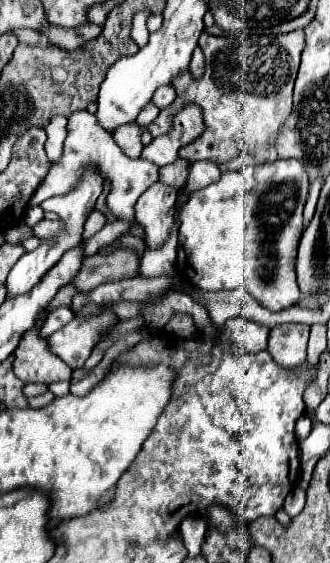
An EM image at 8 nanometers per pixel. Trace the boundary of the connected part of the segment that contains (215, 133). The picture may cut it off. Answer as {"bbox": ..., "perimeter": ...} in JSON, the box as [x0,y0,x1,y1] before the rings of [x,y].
{"bbox":[147,31,305,165],"perimeter":[[[203,31],[199,37],[199,47],[205,55],[203,77],[195,79],[189,71],[183,71],[177,75],[177,79],[173,79],[177,99],[169,107],[161,109],[159,117],[147,127],[149,133],[153,137],[165,135],[171,127],[173,115],[185,103],[197,103],[203,107],[207,125],[203,145],[181,148],[180,158],[187,159],[189,163],[213,161],[221,165],[233,159],[241,147],[267,147],[291,113],[293,83],[301,61],[301,51],[305,47],[303,31],[291,31],[277,37],[249,37],[249,43],[231,35],[213,37]]]}

